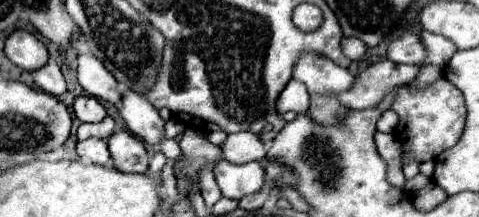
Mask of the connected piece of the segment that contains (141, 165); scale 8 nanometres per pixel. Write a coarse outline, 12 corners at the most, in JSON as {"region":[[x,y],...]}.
{"region":[[114,132],[108,148],[116,170],[148,172],[144,142]]}

